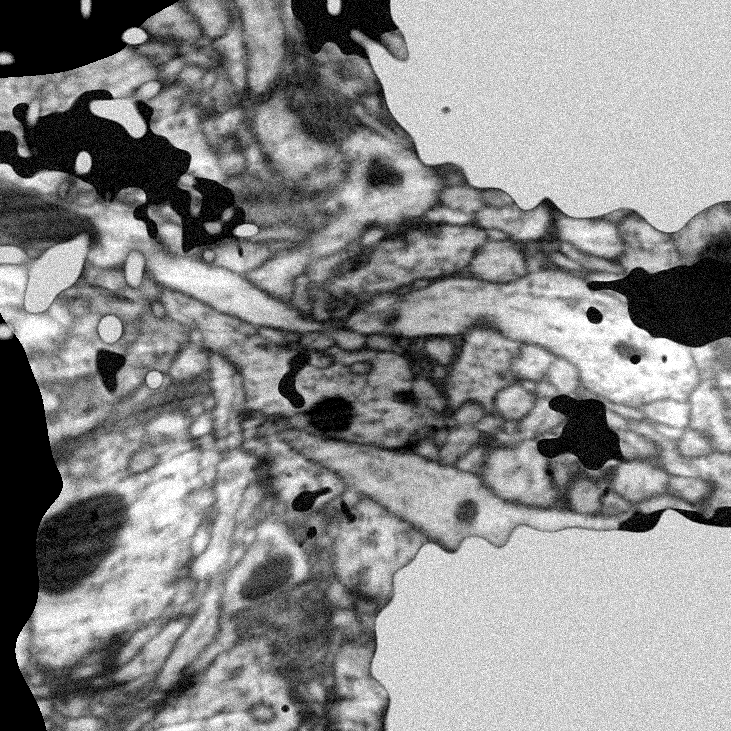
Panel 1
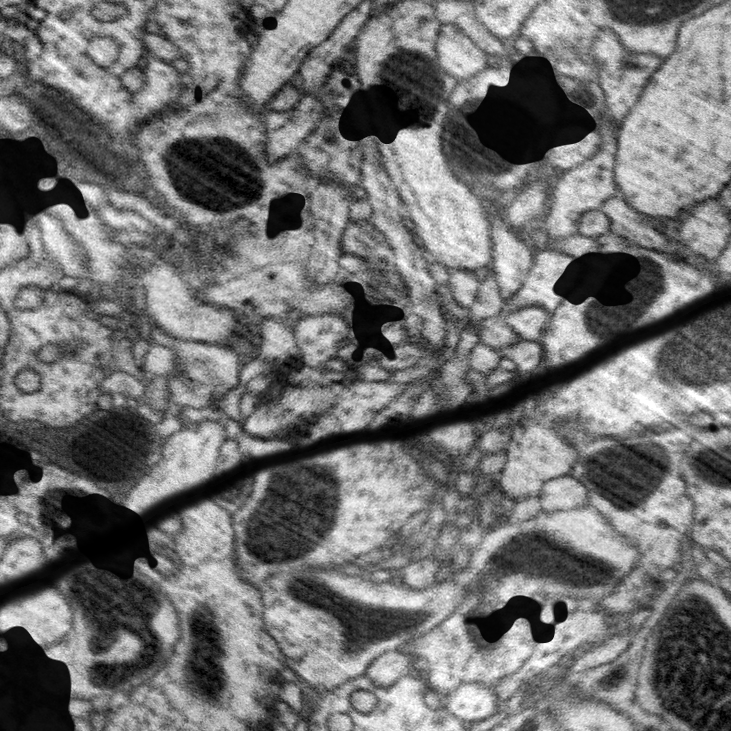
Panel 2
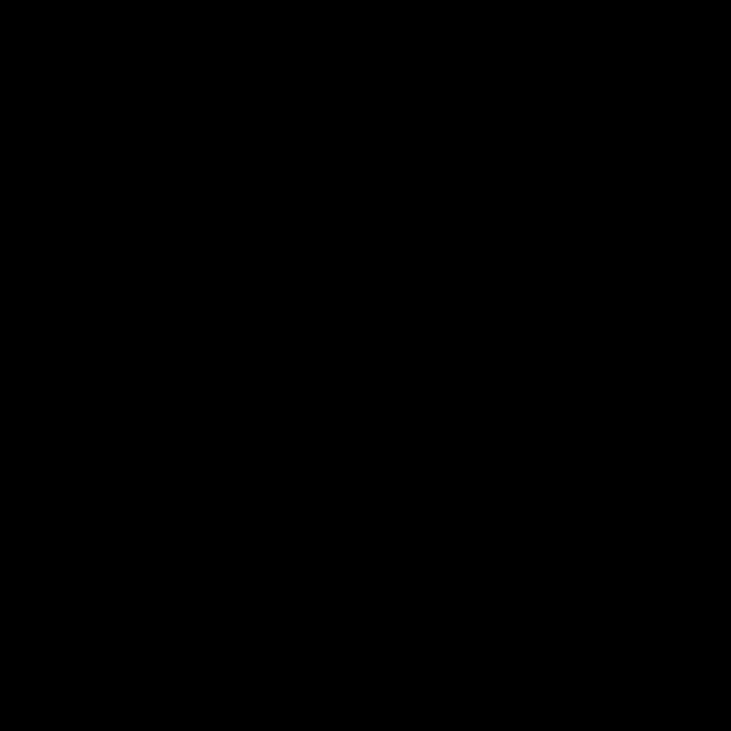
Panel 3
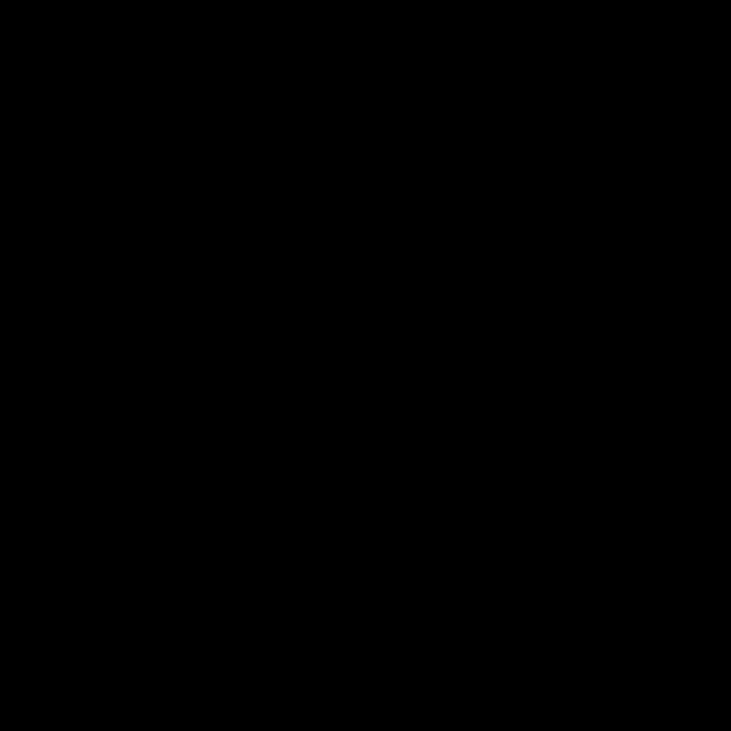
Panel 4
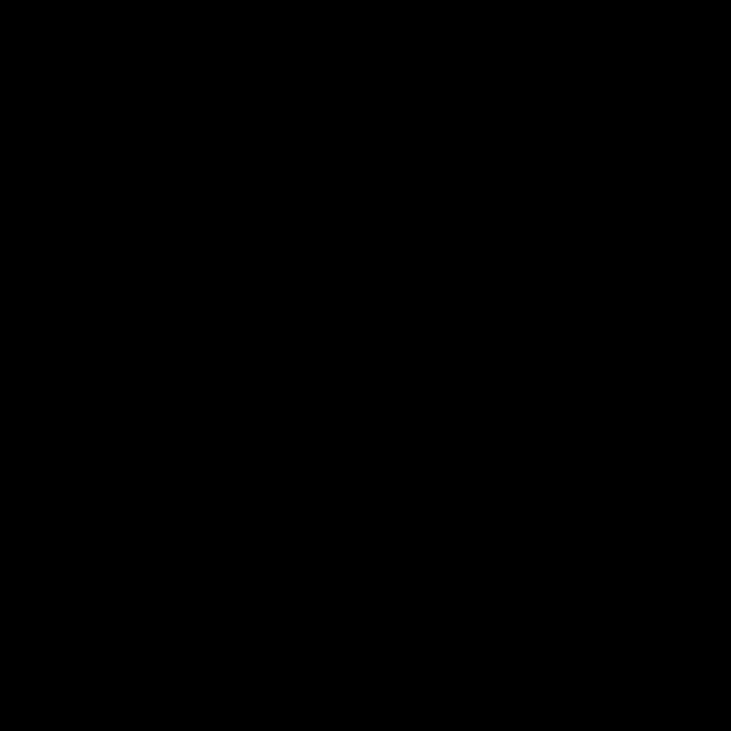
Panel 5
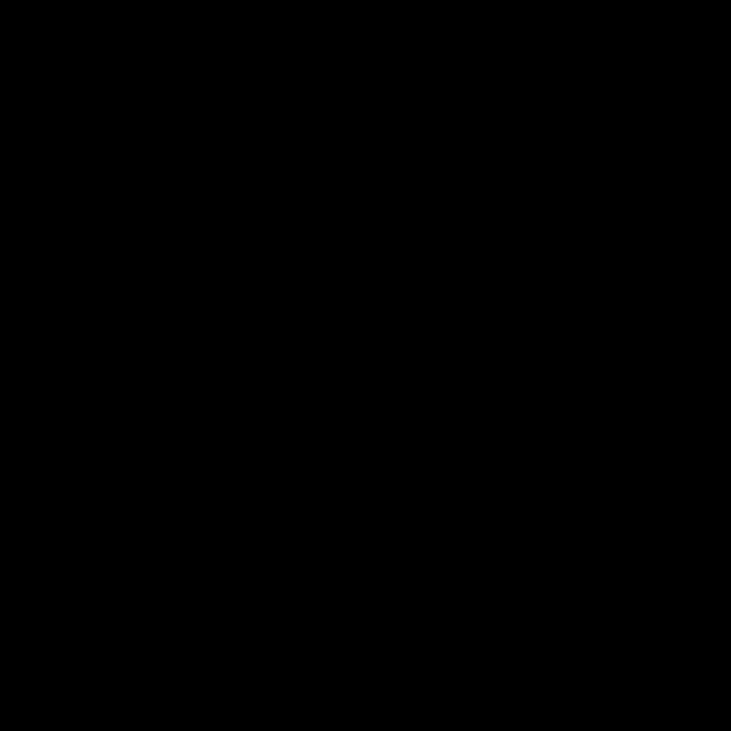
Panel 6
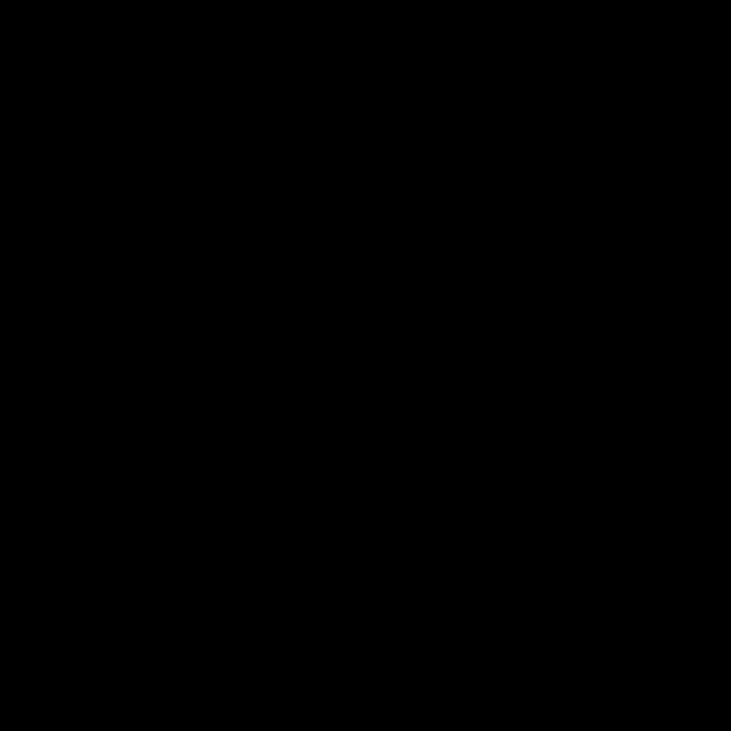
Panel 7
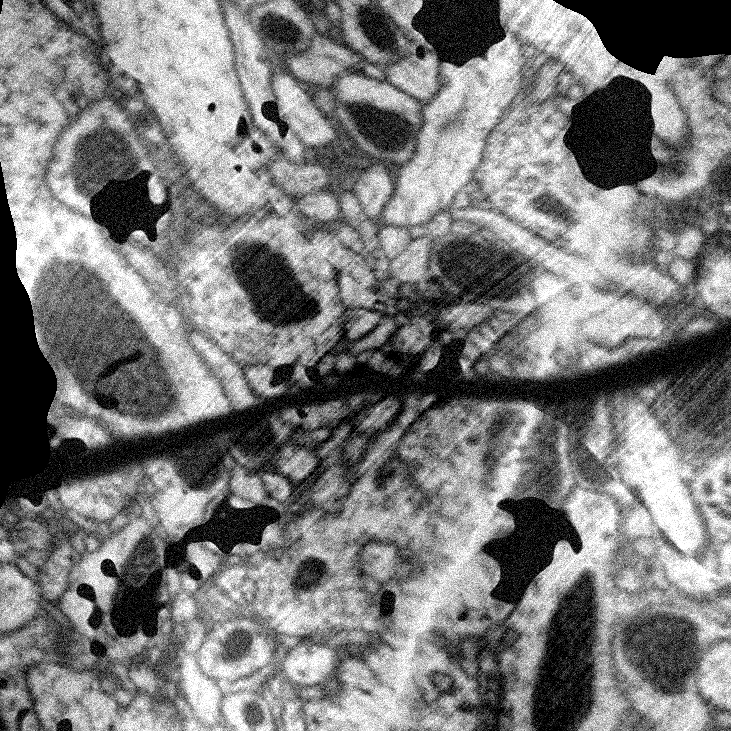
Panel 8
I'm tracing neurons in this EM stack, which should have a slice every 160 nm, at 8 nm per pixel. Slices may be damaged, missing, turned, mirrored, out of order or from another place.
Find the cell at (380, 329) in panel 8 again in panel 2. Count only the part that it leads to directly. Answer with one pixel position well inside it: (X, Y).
(528, 355)

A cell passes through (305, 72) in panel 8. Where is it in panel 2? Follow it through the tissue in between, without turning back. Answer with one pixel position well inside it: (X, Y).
(458, 11)

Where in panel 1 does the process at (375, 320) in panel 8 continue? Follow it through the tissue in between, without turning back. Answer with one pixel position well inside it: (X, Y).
(583, 497)

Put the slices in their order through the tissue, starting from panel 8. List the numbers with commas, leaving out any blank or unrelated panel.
8, 2, 1

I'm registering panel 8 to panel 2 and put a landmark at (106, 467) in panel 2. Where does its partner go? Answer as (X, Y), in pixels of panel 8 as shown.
(707, 413)

